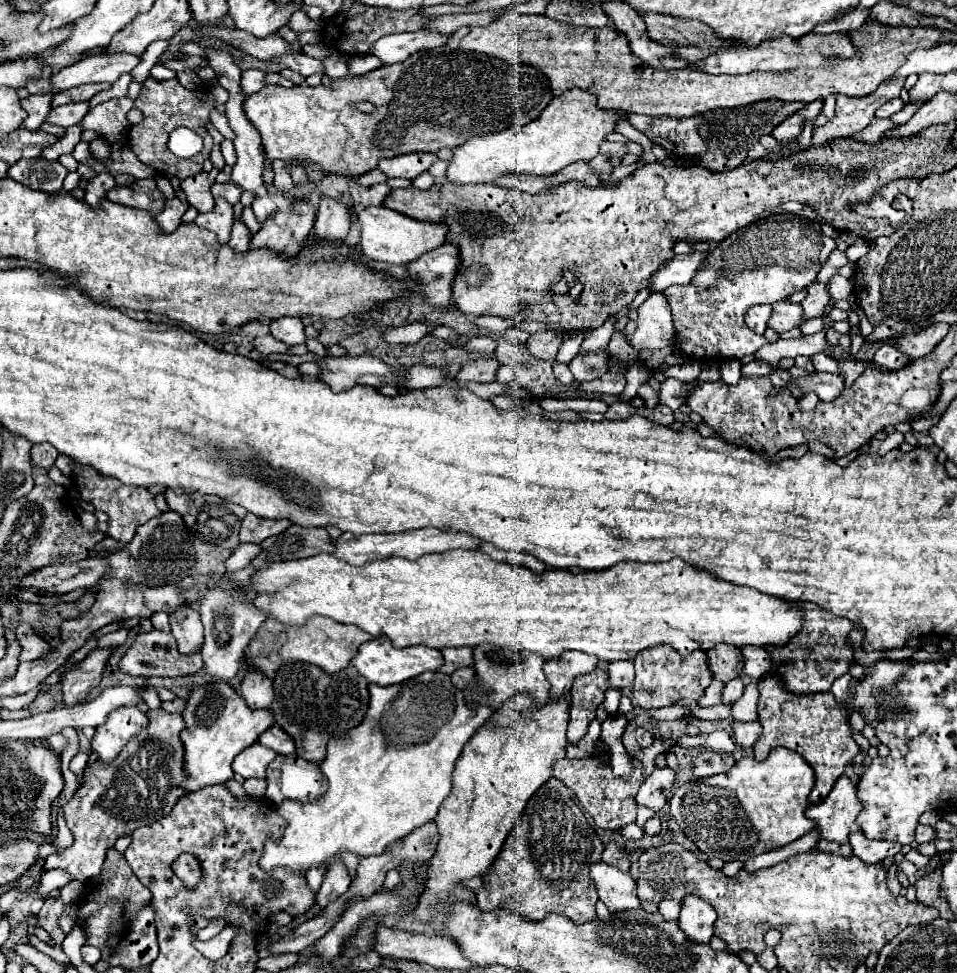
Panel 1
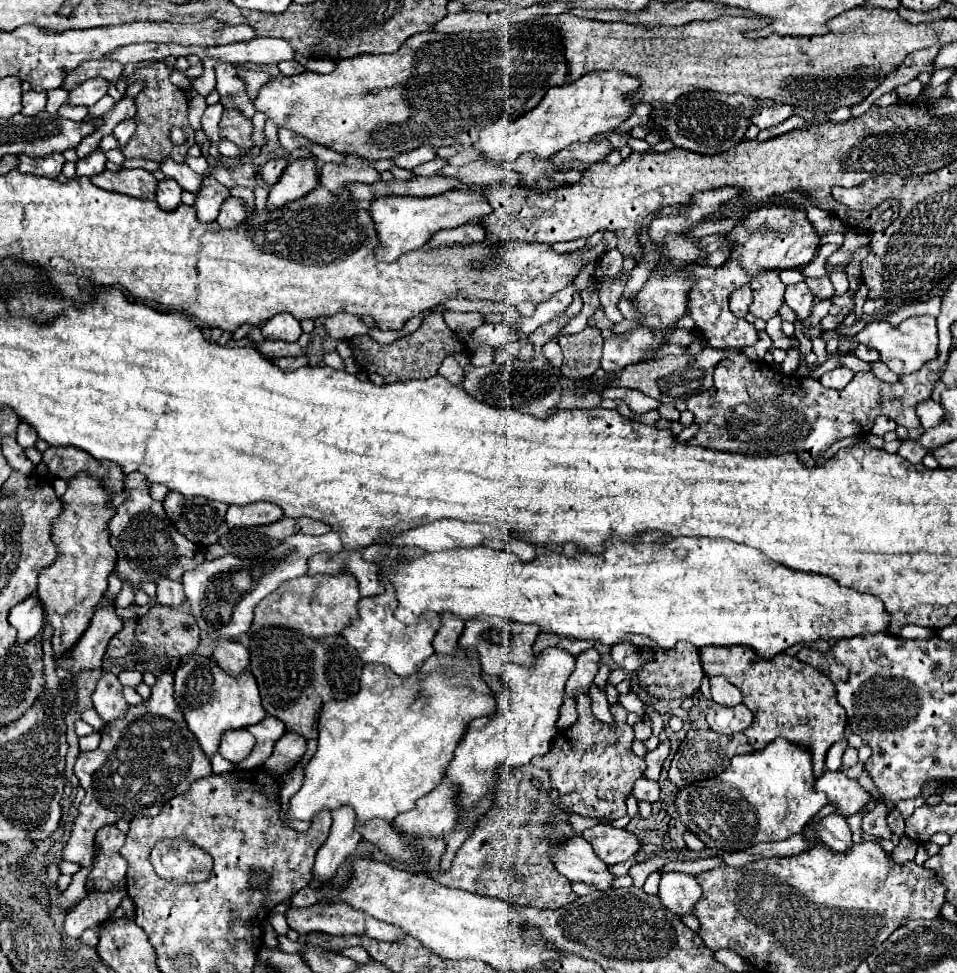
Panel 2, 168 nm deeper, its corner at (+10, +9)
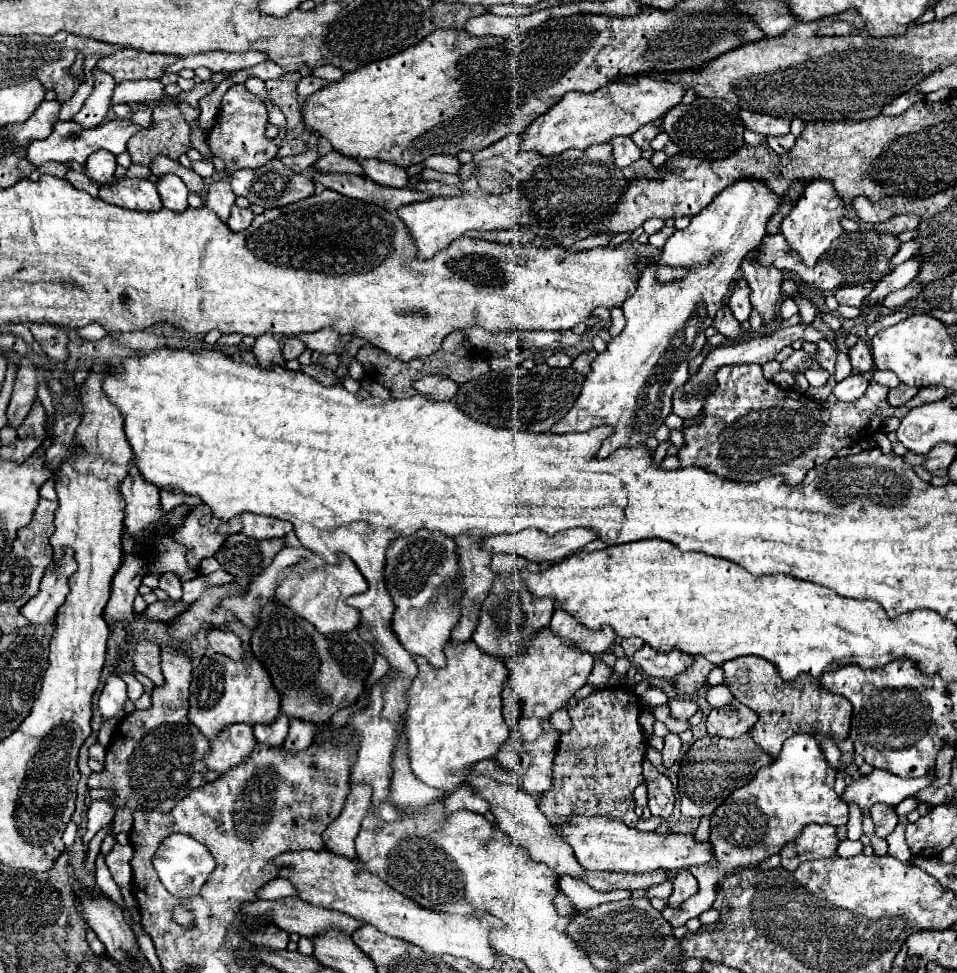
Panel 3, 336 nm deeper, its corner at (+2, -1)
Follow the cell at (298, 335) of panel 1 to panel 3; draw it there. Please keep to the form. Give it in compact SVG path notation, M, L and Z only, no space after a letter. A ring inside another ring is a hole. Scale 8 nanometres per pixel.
M280 338L280 348L284 360L294 360L304 352L304 344L296 338Z

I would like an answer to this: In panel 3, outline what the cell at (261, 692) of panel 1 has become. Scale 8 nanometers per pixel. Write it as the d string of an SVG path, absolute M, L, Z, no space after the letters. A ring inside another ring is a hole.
M210 628L208 630L208 642L210 642L210 648L214 652L226 654L232 660L242 660L244 658L242 642L240 642L240 638L234 632L220 630L220 628Z

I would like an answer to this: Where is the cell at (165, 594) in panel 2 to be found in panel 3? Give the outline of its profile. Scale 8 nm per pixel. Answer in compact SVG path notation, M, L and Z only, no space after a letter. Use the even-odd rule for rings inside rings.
M174 572L162 574L162 578L160 578L160 588L166 590L172 600L180 600L180 598L182 598L182 580L180 580Z

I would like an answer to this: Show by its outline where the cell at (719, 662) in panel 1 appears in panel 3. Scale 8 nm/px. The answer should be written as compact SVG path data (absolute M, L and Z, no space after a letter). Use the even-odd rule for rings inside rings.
M742 656L736 660L728 660L722 664L724 668L724 682L730 692L744 702L748 708L758 712L758 722L752 726L750 734L754 742L770 756L778 756L782 744L794 734L812 734L814 738L832 738L844 740L850 732L850 718L852 718L852 704L834 692L822 688L818 678L800 674L792 682L784 682L776 666L764 658L756 656Z

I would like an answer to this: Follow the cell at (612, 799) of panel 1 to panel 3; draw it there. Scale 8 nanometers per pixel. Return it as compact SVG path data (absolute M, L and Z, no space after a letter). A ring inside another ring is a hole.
M624 686L602 688L574 708L568 708L572 728L560 736L552 786L542 794L540 812L550 822L562 822L564 816L604 816L622 820L628 828L636 828L634 788L644 782L642 762L648 738L642 734L638 716L644 712L640 696Z

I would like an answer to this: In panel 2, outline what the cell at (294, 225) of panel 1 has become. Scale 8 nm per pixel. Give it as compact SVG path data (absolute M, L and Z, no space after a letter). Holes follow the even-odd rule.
M300 158L292 160L280 180L270 188L268 196L268 210L276 210L280 206L286 206L292 200L300 200L306 194L310 194L318 186L318 170L316 160Z

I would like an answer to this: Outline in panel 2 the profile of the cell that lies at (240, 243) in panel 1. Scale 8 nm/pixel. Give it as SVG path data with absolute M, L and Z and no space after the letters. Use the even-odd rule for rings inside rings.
M230 196L230 198L222 204L216 222L218 222L222 228L236 228L236 226L240 226L240 224L246 220L248 210L252 210L252 208L246 208L246 204L244 204L240 198L232 198L232 196Z

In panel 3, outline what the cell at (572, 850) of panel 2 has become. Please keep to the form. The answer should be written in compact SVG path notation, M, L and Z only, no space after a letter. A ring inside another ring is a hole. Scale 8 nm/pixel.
M472 776L472 784L476 784L476 792L480 792L480 796L484 796L484 800L488 800L488 804L492 804L490 814L494 816L496 826L500 830L504 830L518 846L522 846L530 854L532 860L548 864L560 876L568 874L568 876L576 878L576 876L584 874L584 868L578 864L578 860L572 854L572 848L554 832L552 824L538 810L536 800L528 792L524 792L522 788L512 786L512 784L500 784L496 780L488 780L484 776Z

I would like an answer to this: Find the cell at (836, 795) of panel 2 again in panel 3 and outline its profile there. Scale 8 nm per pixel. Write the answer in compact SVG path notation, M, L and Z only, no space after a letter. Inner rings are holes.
M936 768L928 776L922 778L900 778L894 776L888 770L872 770L870 774L862 776L860 780L854 780L850 786L846 786L844 800L854 802L860 808L872 808L872 804L882 802L888 806L900 804L904 798L914 796L918 790L930 786L936 778Z

